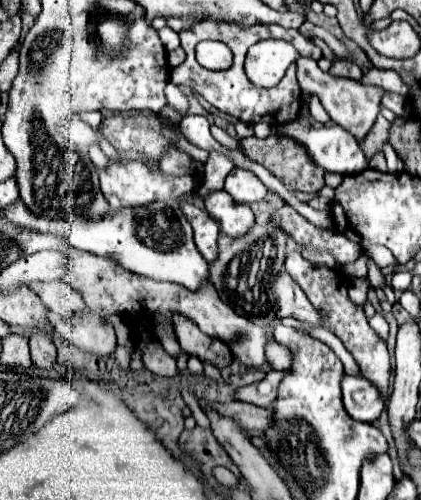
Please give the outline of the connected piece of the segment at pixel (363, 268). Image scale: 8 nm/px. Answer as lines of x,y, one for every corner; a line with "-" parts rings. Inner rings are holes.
362,253
360,259
356,263
352,263
352,265
348,265
348,267
344,267
344,271
348,275
352,275
352,277
366,277
368,275
368,259
370,257
366,253

